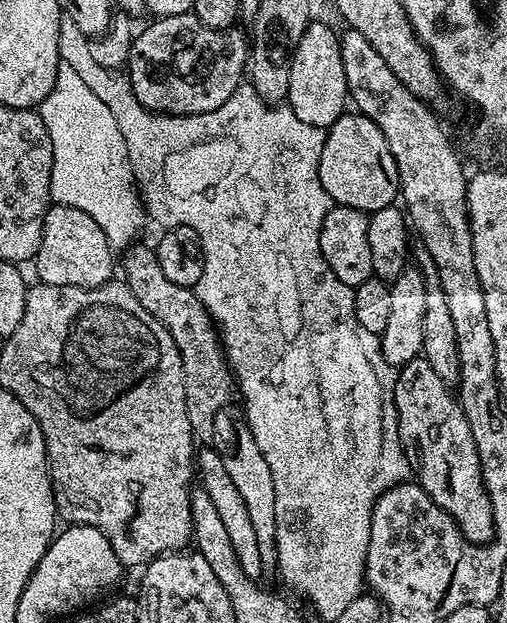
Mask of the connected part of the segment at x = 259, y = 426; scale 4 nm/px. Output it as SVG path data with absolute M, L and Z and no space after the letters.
M62 17L59 24L59 56L62 62L71 64L71 68L83 79L83 84L87 84L87 88L91 88L91 92L95 92L95 96L99 96L99 100L103 100L103 104L107 104L107 108L111 108L111 116L115 116L115 124L119 124L119 132L123 132L123 144L127 144L127 156L129 163L133 169L133 179L137 182L137 189L141 195L142 203L147 211L148 217L153 218L161 225L161 228L184 228L192 230L197 241L201 244L201 253L203 261L201 263L201 275L195 287L197 298L205 305L207 312L212 316L214 323L219 331L221 345L224 347L225 359L229 361L229 368L233 372L236 389L245 397L245 422L244 425L253 434L255 444L259 444L259 452L263 452L263 460L267 460L267 468L271 468L271 477L275 480L275 540L277 541L277 568L275 571L276 577L279 576L291 589L297 594L302 594L311 602L338 602L344 604L355 600L357 595L362 593L363 587L366 585L365 580L365 561L367 560L367 550L369 548L369 541L371 540L371 512L375 508L375 504L379 500L379 496L383 496L383 492L387 492L392 486L398 486L400 482L406 481L410 477L411 471L409 469L409 461L405 458L405 453L401 447L399 440L399 428L397 427L397 409L393 403L393 385L397 379L397 370L387 364L387 360L383 360L383 352L381 351L381 339L376 334L367 332L367 328L363 328L363 324L359 324L359 320L355 320L355 296L353 295L353 287L343 284L343 280L339 280L339 276L335 276L335 272L331 272L331 268L327 264L327 260L323 260L323 252L319 248L319 232L323 228L323 220L327 216L329 207L331 205L327 192L323 188L323 184L319 180L319 156L323 152L323 144L325 143L325 130L319 126L312 126L311 124L303 124L303 120L299 120L299 116L293 114L293 110L287 104L270 104L264 102L259 96L259 92L255 92L255 88L251 84L242 84L229 97L227 104L219 104L219 108L215 108L211 112L203 112L202 114L188 114L187 116L179 116L178 114L155 114L152 110L143 108L139 104L139 100L135 96L135 92L129 83L128 73L121 70L108 70L99 64L95 64L94 58L89 51L89 38L83 32L79 32L79 28L67 17Z

